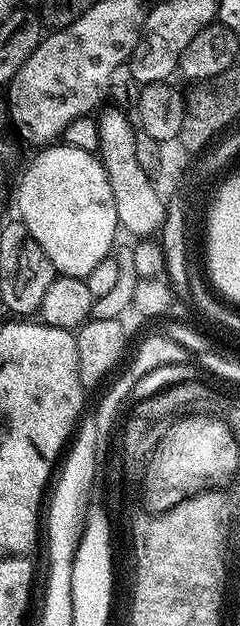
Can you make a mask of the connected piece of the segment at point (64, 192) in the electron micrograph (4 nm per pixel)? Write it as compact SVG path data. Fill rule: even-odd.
M55 143L49 147L43 148L42 153L26 170L22 173L22 182L18 185L18 213L22 225L28 227L28 231L32 235L32 239L36 239L36 243L40 243L40 247L44 251L44 255L48 255L48 259L54 264L55 270L63 277L80 277L86 278L92 271L92 267L96 267L96 263L100 263L105 257L111 256L114 245L114 236L120 233L118 224L118 216L116 215L116 203L112 199L112 187L108 183L108 175L106 168L102 165L101 160L95 154L88 151L80 151L69 143Z

